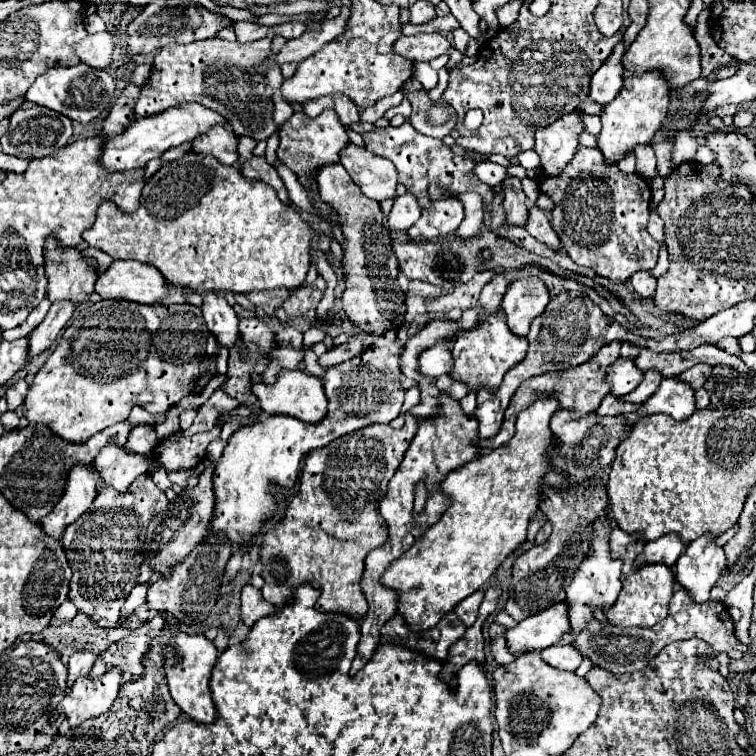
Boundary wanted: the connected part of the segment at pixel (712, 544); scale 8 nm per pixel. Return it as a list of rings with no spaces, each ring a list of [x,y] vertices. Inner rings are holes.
[[[711,533],[701,535],[679,557],[673,567],[677,583],[689,591],[693,601],[707,601],[709,591],[715,581],[727,571],[727,557],[721,545],[717,545],[717,537]]]

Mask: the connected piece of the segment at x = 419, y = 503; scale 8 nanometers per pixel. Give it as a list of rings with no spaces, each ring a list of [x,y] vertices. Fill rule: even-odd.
[[[419,481],[419,483],[417,483],[417,487],[415,487],[415,509],[413,509],[413,515],[421,513],[421,509],[425,507],[427,497],[429,497],[429,491],[427,491],[425,483],[421,483],[421,481]]]

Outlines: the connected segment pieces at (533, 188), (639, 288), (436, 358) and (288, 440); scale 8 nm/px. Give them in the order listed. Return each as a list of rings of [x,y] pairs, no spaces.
[[[528,177],[524,178],[524,187],[522,187],[522,189],[524,193],[526,193],[526,197],[529,199],[528,204],[534,204],[539,196],[539,189],[536,181]]]
[[[637,271],[633,273],[633,277],[629,279],[635,293],[641,297],[641,299],[647,299],[647,297],[653,297],[655,293],[655,277],[651,275],[651,271]]]
[[[445,339],[445,341],[439,341],[437,345],[425,349],[419,355],[419,371],[427,377],[439,377],[443,373],[449,373],[449,369],[453,367],[451,347],[453,347],[453,341]]]
[[[389,331],[379,337],[377,345],[367,347],[353,359],[327,367],[323,383],[329,407],[327,415],[317,425],[305,425],[305,421],[297,421],[295,417],[267,415],[253,425],[239,427],[231,435],[215,467],[213,487],[217,495],[217,509],[211,531],[225,533],[233,543],[249,543],[259,533],[263,519],[273,517],[277,509],[277,503],[269,493],[269,485],[277,483],[281,487],[293,487],[299,475],[299,463],[309,451],[321,449],[331,441],[373,423],[389,423],[395,419],[401,413],[405,397],[405,389],[401,385],[401,353],[403,343],[395,331]]]

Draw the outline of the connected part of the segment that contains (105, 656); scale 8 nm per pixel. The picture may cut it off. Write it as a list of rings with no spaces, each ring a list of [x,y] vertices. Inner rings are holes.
[[[158,613],[152,620],[142,624],[138,629],[131,630],[129,635],[113,643],[107,651],[103,651],[93,669],[91,677],[103,675],[113,667],[119,667],[123,673],[123,683],[131,677],[139,677],[143,673],[141,657],[151,645],[151,639],[159,635],[159,631],[164,628],[166,623],[165,614]]]

